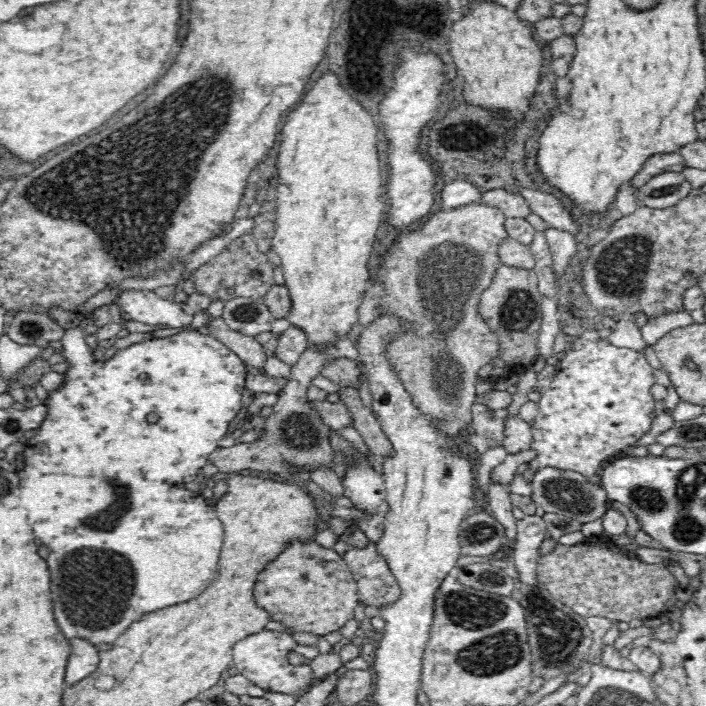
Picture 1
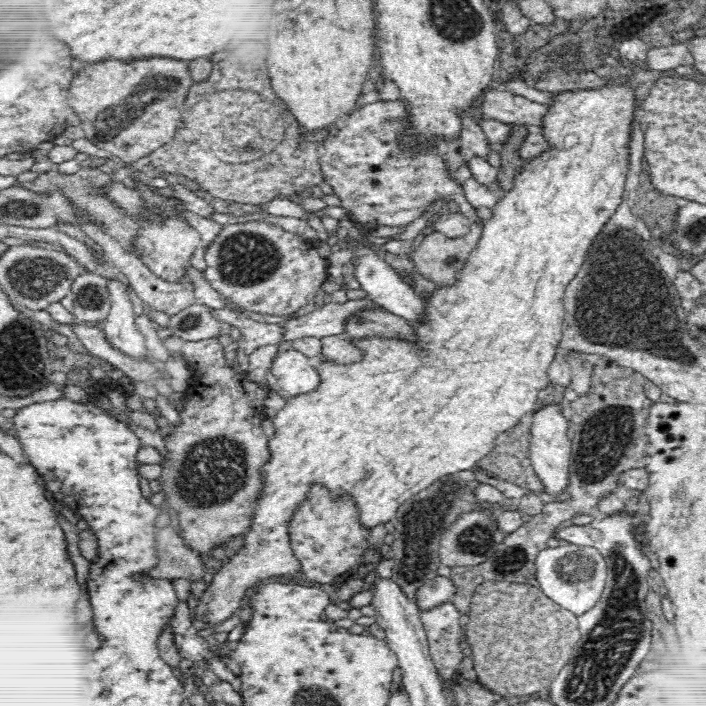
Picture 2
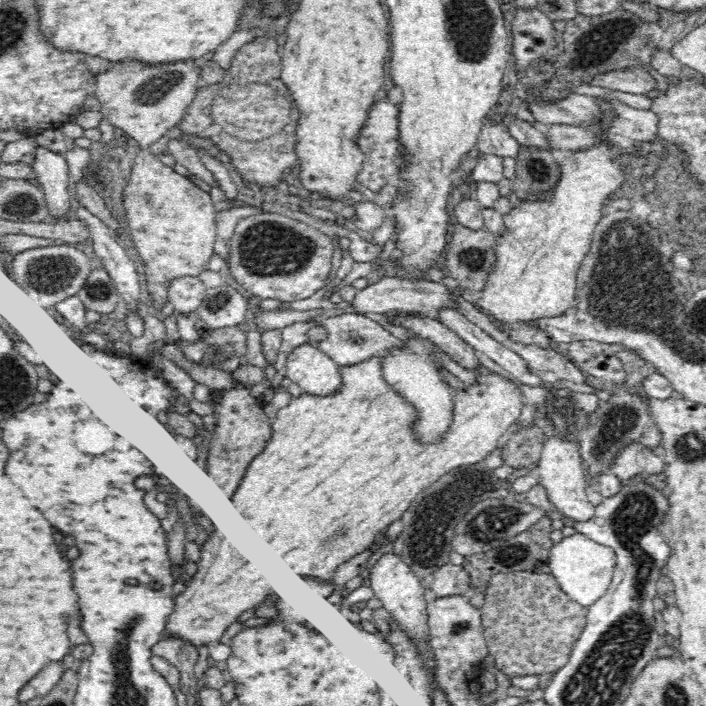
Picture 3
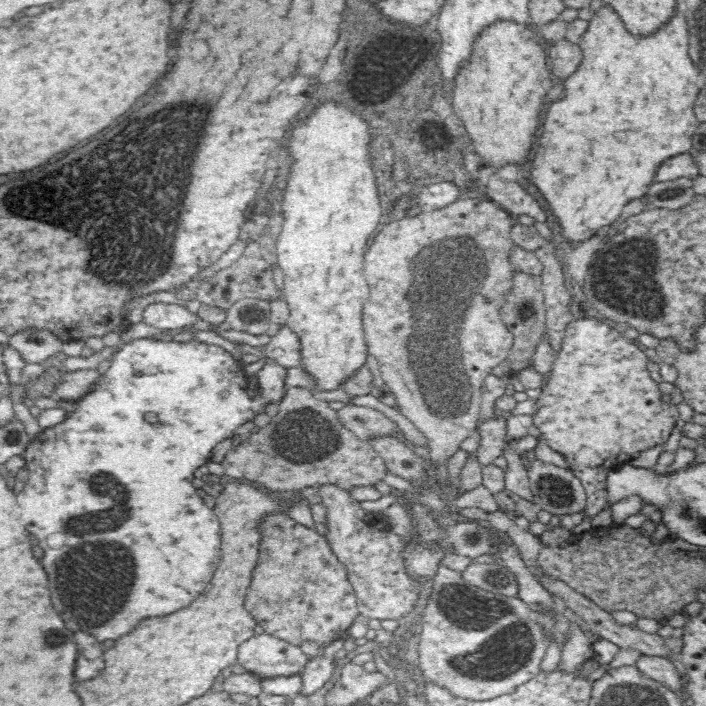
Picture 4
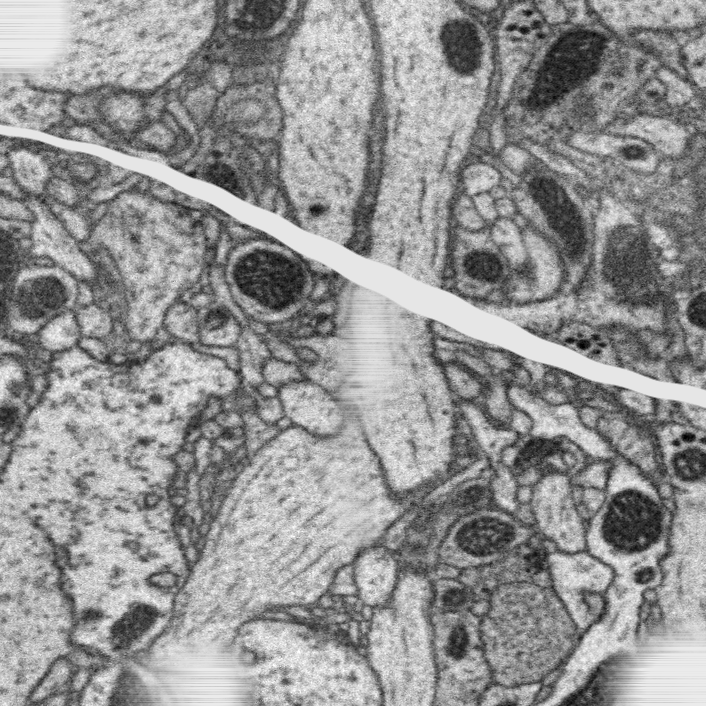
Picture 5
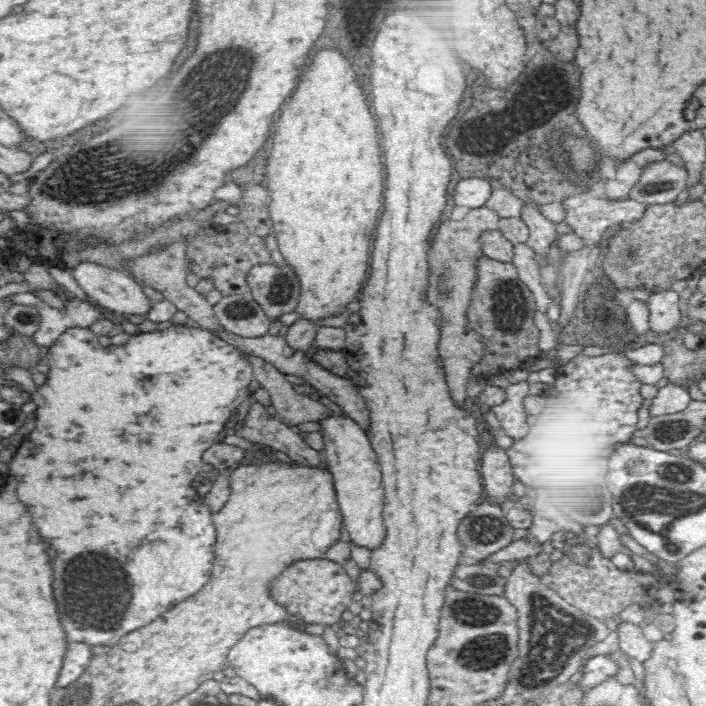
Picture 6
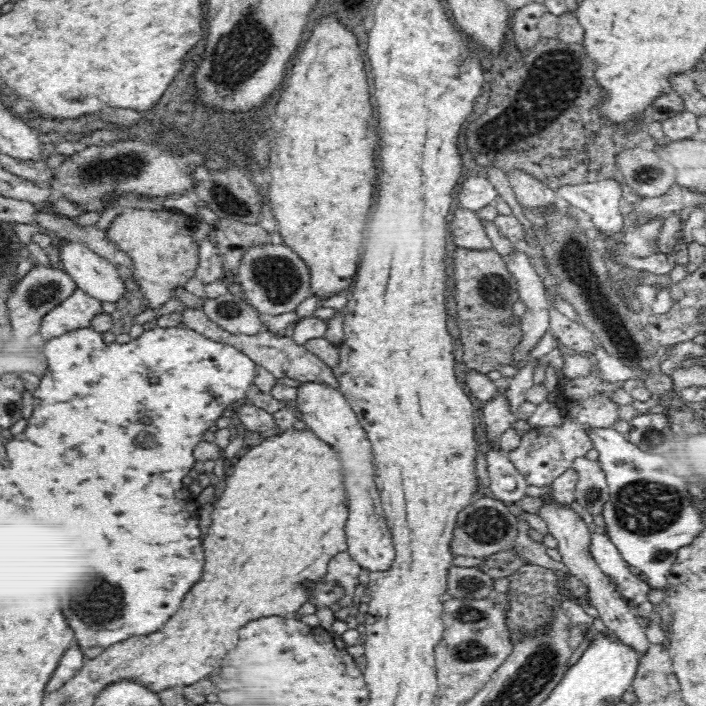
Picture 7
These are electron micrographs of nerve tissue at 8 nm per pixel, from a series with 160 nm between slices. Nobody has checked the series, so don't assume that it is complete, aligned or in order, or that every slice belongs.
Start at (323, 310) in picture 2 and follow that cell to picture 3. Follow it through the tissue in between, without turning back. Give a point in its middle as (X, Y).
(390, 294)

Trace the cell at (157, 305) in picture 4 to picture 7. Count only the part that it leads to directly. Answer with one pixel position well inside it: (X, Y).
(94, 275)

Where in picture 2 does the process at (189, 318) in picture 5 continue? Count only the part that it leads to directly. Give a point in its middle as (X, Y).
(170, 297)

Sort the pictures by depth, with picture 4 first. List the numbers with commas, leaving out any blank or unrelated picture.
4, 1, 6, 7, 5, 3, 2

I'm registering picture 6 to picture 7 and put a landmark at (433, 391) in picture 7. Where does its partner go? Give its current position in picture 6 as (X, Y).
(433, 391)

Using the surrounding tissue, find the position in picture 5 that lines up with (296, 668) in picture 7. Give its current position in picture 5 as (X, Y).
(295, 671)

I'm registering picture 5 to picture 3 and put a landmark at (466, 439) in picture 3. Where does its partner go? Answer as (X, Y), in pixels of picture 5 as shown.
(453, 458)

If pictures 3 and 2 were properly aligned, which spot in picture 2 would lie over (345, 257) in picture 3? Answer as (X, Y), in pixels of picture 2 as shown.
(333, 270)

